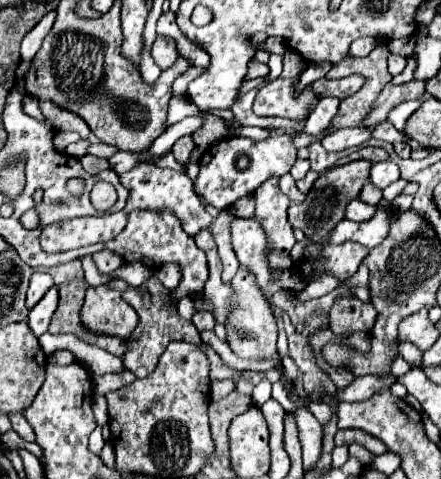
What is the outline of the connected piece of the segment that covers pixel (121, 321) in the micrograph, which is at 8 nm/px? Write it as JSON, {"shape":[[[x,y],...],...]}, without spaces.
{"shape":[[[108,285],[88,287],[82,307],[82,323],[94,333],[128,339],[138,325],[136,311],[122,299],[122,291]]]}

